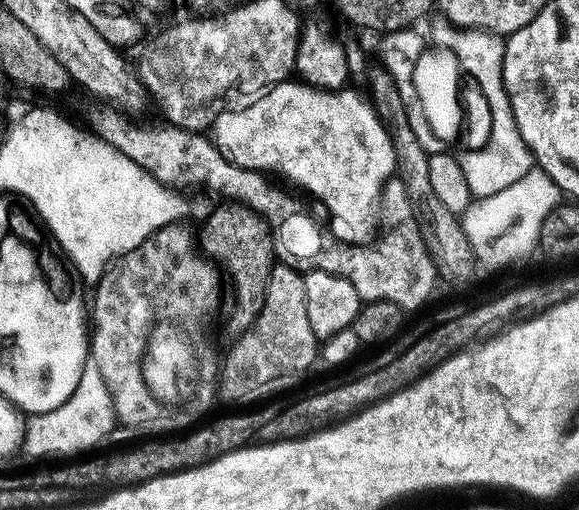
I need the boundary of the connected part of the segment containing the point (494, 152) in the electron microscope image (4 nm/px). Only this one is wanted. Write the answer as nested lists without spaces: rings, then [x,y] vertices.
[[[437,16],[432,22],[432,34],[436,37],[435,45],[448,50],[460,63],[464,74],[474,76],[482,88],[482,96],[486,96],[486,104],[490,104],[490,134],[484,146],[476,149],[465,149],[460,158],[460,174],[468,185],[473,199],[494,196],[494,192],[502,192],[502,188],[510,188],[517,180],[522,180],[526,172],[534,168],[532,149],[522,138],[518,130],[516,117],[512,111],[512,101],[504,87],[504,44],[505,39],[489,30],[479,28],[461,28],[453,25],[444,16]]]

